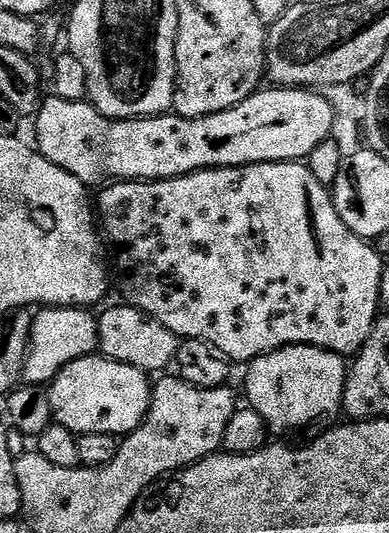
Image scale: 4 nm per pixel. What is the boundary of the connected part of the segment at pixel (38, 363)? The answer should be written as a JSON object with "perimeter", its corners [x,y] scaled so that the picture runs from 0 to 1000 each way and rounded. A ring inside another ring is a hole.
{"perimeter":[[[118,576],[85,595],[75,660],[64,672],[62,717],[75,722],[123,722],[183,677],[242,664],[252,657],[252,593],[216,576]]]}

